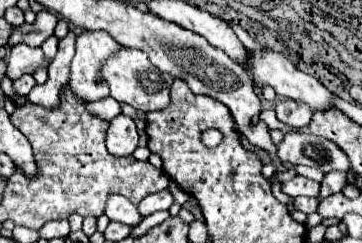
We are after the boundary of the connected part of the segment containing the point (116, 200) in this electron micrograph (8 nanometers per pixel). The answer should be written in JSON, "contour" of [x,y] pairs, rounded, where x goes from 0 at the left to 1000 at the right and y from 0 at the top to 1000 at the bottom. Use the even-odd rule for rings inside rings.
{"contour":[[[326,798],[298,807],[293,889],[304,905],[320,905],[320,914],[337,914],[337,922],[354,922],[354,930],[370,930],[370,922],[387,914],[381,856],[365,831],[354,831],[343,807],[326,807]]]}

